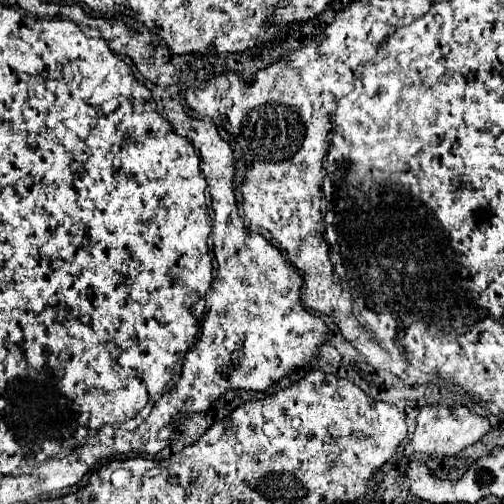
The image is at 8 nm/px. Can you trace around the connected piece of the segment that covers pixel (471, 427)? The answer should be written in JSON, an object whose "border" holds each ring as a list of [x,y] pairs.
{"border":[[[424,405],[418,413],[418,427],[412,435],[412,439],[406,443],[406,457],[424,453],[434,457],[448,457],[456,455],[468,445],[480,441],[490,431],[490,421],[478,413],[472,413],[464,405]]]}

